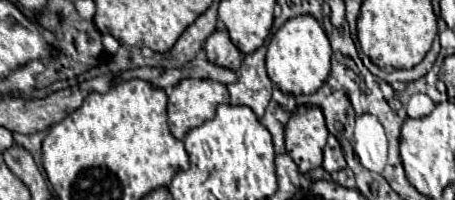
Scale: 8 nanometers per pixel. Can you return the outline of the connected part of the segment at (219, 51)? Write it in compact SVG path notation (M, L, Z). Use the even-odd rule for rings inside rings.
M216 29L208 39L206 39L206 55L208 61L214 61L216 65L228 67L238 71L242 65L242 53L238 51L238 47L232 43L230 35L226 29Z

